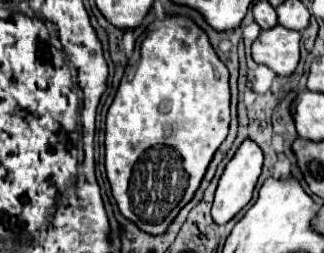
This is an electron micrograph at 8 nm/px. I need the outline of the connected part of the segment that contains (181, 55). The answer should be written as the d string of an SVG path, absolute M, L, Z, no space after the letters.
M173 16L173 18L163 18L163 20L155 20L147 32L145 32L145 38L143 42L135 48L133 56L131 56L131 62L127 64L125 68L125 76L119 84L119 90L115 94L115 100L113 104L109 106L109 112L107 112L107 128L105 128L105 170L107 170L107 180L111 184L111 194L117 202L117 208L119 212L129 220L133 222L141 232L147 232L151 236L161 236L167 232L171 220L177 218L179 210L195 196L205 172L207 172L207 166L209 162L213 160L217 148L221 146L221 142L227 138L229 134L229 124L231 124L231 118L229 118L229 72L225 68L225 64L217 58L215 50L211 48L209 40L207 40L207 34L195 26L195 22L191 22L189 18L179 18L179 16Z

